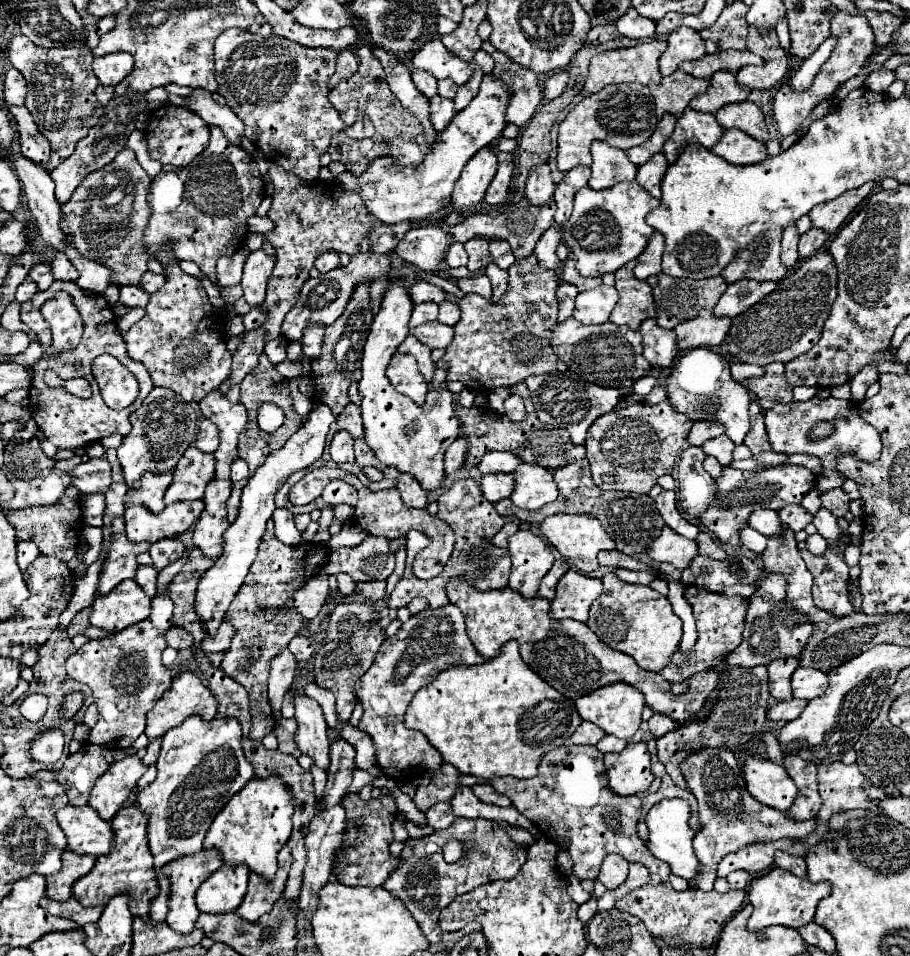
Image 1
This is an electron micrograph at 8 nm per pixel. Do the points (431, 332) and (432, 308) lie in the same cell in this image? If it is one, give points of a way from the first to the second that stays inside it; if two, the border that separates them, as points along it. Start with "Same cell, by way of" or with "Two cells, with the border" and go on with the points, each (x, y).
Two cells, with the border (409, 327), (415, 327), (421, 325), (422, 323), (437, 320)

